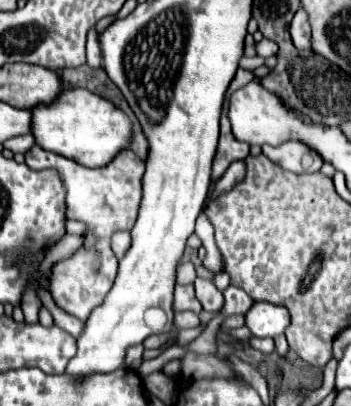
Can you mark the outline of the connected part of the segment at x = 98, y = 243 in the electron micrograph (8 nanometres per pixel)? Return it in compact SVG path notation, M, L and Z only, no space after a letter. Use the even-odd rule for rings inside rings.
M32 146L26 152L26 164L34 170L52 168L60 172L60 178L66 188L66 216L70 220L80 220L88 224L90 232L86 234L84 250L78 250L74 256L60 260L52 266L50 278L50 294L56 304L68 314L80 318L82 322L88 318L92 308L102 304L104 296L114 284L118 260L112 252L110 238L117 230L130 231L138 217L138 206L142 200L142 176L144 162L132 152L122 152L114 162L104 168L84 168L70 158L64 158L56 152L44 150L40 146Z

